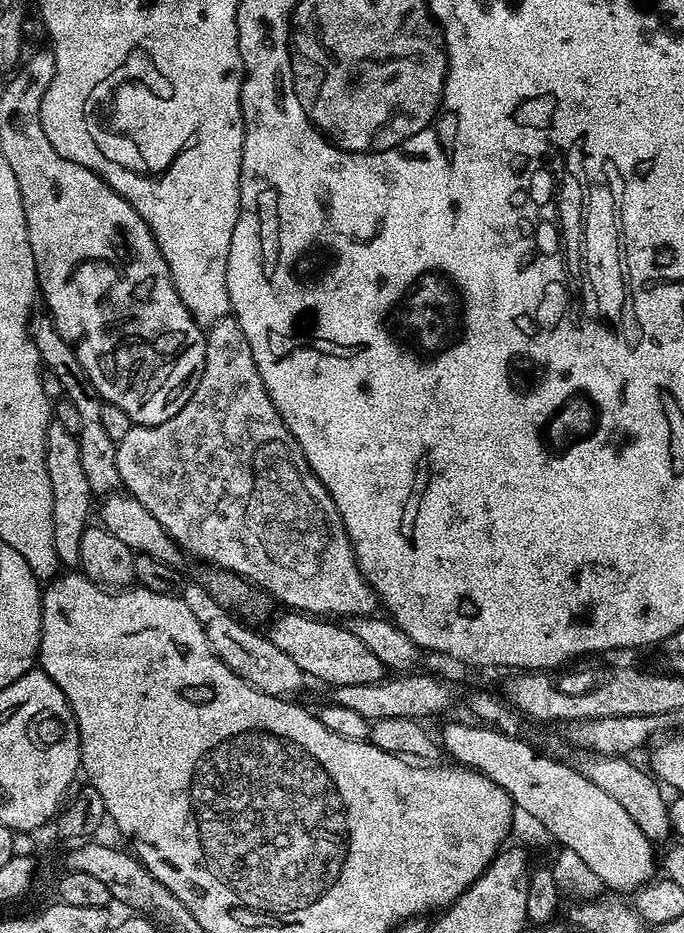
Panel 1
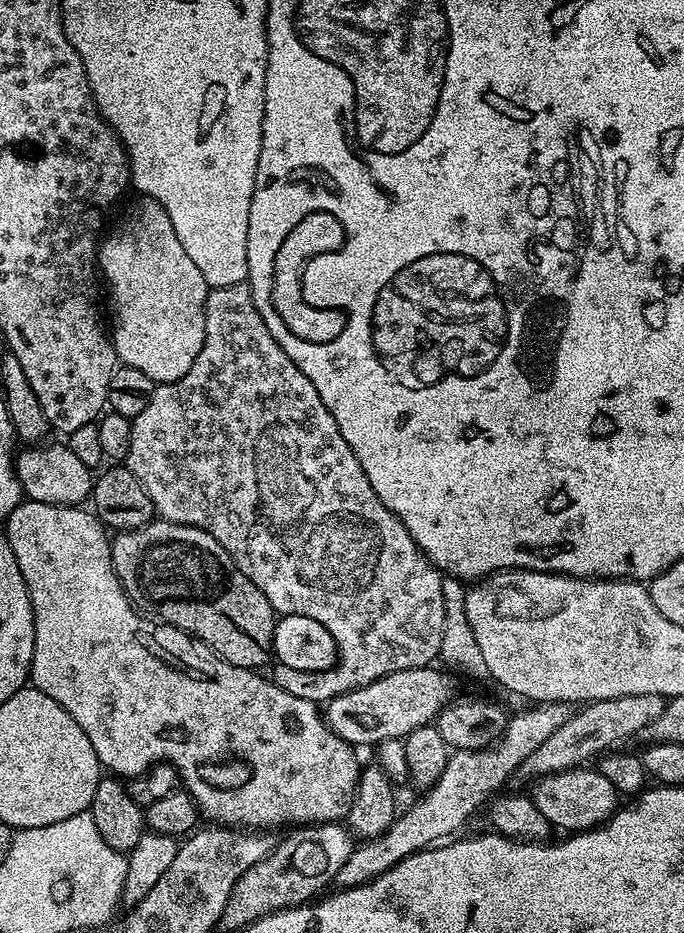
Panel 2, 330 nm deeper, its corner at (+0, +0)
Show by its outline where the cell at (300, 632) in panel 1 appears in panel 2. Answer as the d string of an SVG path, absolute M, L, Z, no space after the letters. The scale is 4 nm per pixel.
M154 518L146 526L142 526L138 530L130 530L129 532L118 532L111 537L112 541L112 565L120 579L120 585L124 593L128 595L128 599L140 609L141 612L149 617L155 618L161 624L169 624L178 630L182 630L186 634L190 634L195 640L201 640L211 652L222 657L226 662L230 662L239 668L250 668L253 670L263 669L263 664L270 660L272 656L272 639L274 638L274 626L278 619L278 613L272 608L270 602L267 601L266 595L258 590L250 578L246 578L242 574L235 562L231 560L230 554L222 547L217 540L211 536L206 530L195 528L194 526L186 526L185 524L175 524L169 520L161 520Z

